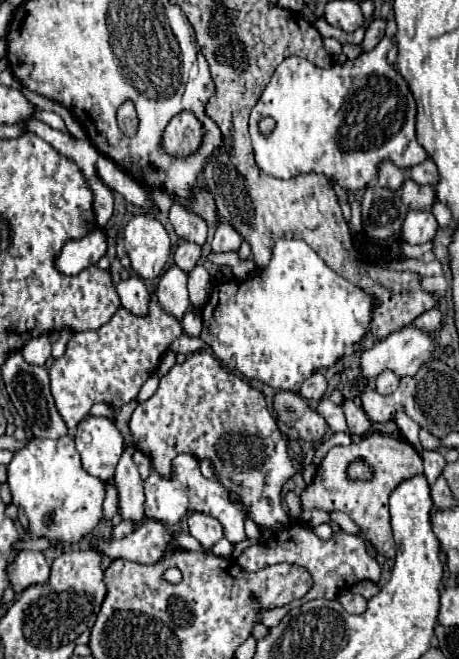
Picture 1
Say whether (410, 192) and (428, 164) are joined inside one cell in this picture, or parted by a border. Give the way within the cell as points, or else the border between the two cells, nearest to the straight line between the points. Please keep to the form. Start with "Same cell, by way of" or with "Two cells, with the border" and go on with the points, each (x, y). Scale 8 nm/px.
Two cells, with the border (408, 174), (411, 176), (411, 179), (414, 179), (418, 184), (427, 184), (434, 186)

